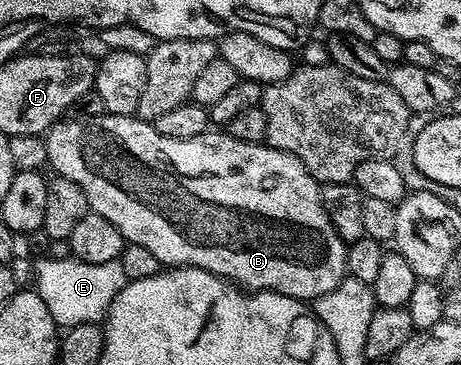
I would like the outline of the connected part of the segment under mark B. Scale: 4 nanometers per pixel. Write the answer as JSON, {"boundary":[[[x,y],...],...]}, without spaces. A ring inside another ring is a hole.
{"boundary":[[[103,114],[88,119],[64,119],[56,122],[46,133],[45,142],[48,152],[47,161],[56,175],[81,184],[87,197],[87,205],[94,213],[105,216],[111,224],[117,224],[118,231],[128,243],[135,243],[147,248],[157,256],[157,260],[167,268],[194,268],[208,270],[216,278],[230,280],[236,287],[247,292],[271,290],[274,294],[284,294],[288,300],[314,300],[333,292],[342,284],[347,272],[347,247],[343,237],[336,232],[329,216],[323,207],[323,192],[320,183],[305,168],[300,158],[286,154],[284,150],[275,150],[266,144],[237,140],[225,132],[208,132],[201,136],[193,136],[193,140],[169,140],[157,132],[154,125],[146,119],[127,114]],[[203,214],[207,214],[207,226],[211,226],[211,214],[263,214],[263,230],[231,230],[231,246],[223,246],[223,230],[215,234],[215,230],[203,230]]]}

